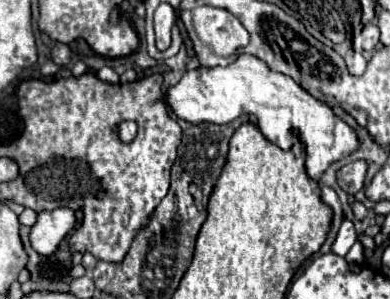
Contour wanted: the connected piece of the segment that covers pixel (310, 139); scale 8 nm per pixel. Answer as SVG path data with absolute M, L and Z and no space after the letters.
M241 54L225 68L215 66L185 72L181 82L169 90L167 102L179 118L193 124L229 124L239 116L255 116L257 128L269 142L283 150L290 149L295 142L305 146L305 170L311 180L319 180L329 164L349 156L359 146L355 130L335 118L329 106L309 96L289 76L271 72L265 62L249 54Z

